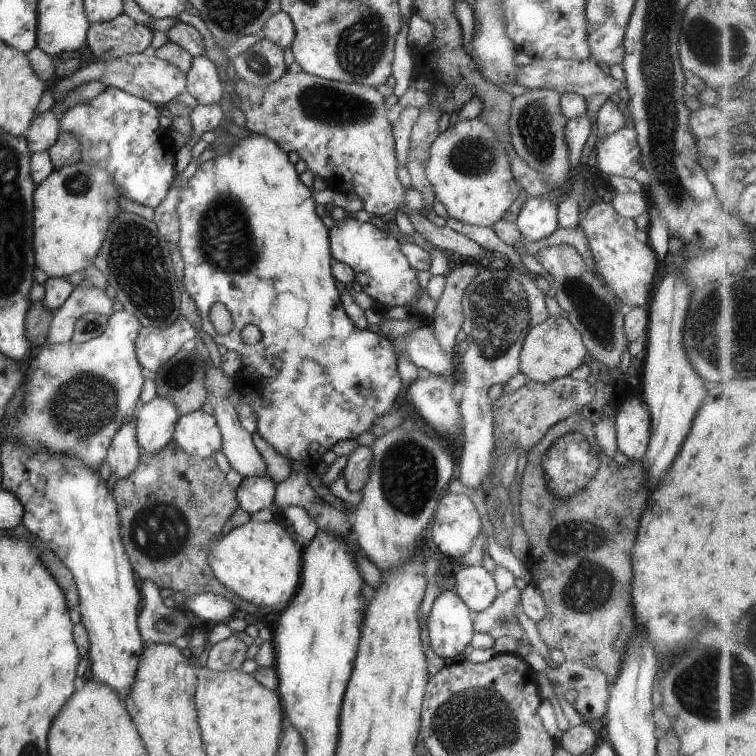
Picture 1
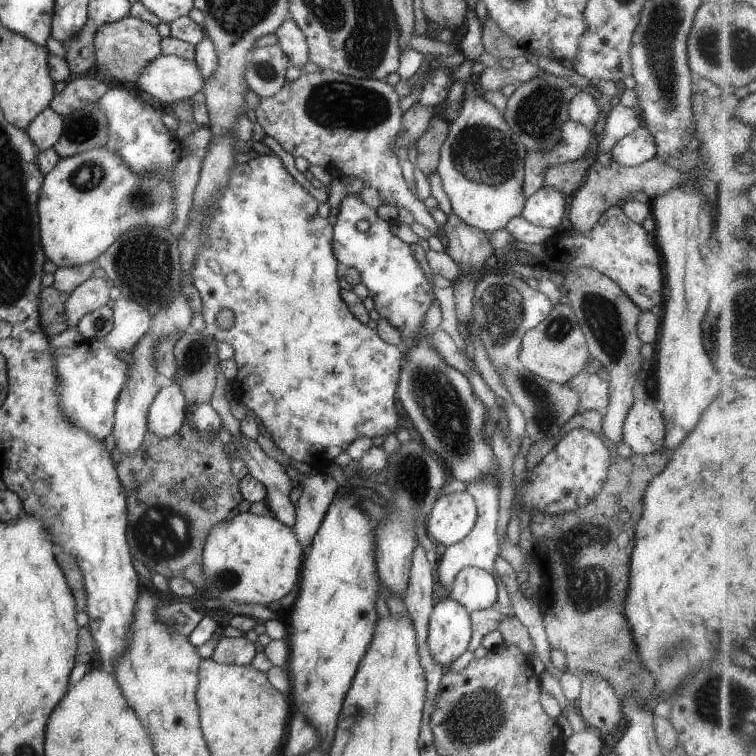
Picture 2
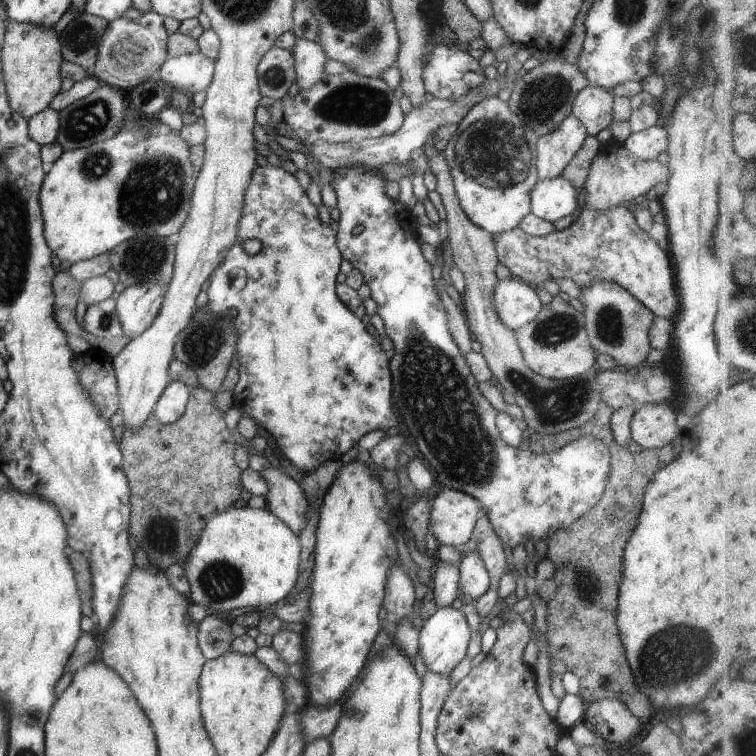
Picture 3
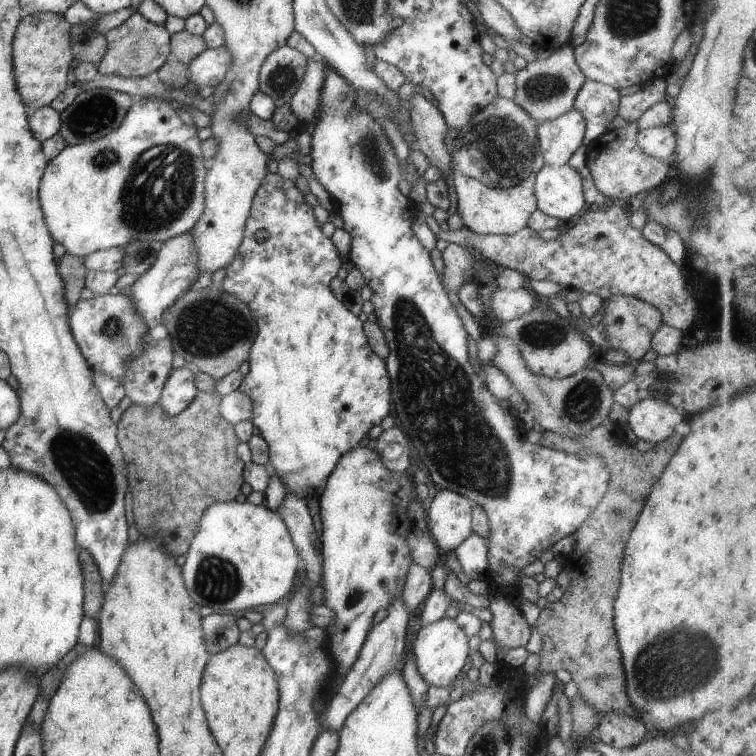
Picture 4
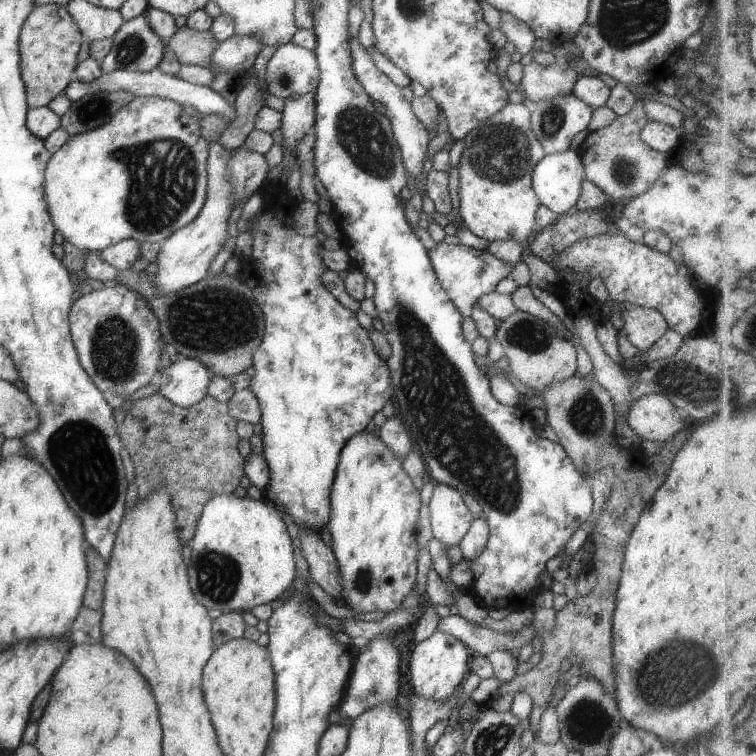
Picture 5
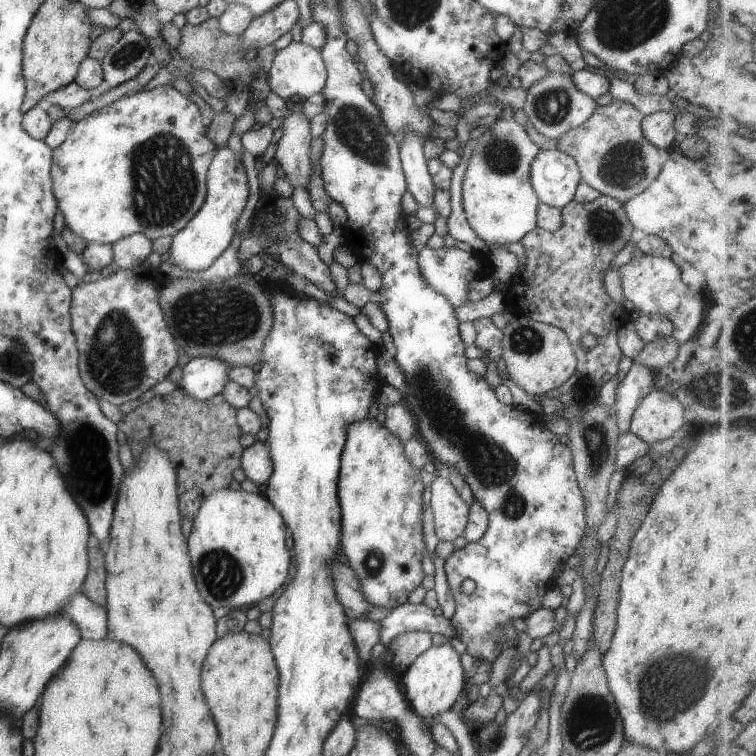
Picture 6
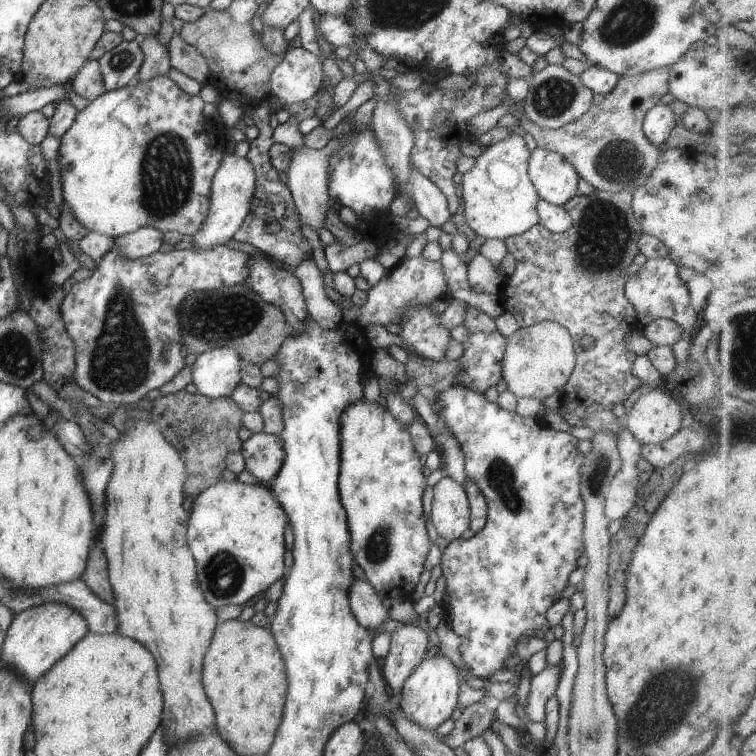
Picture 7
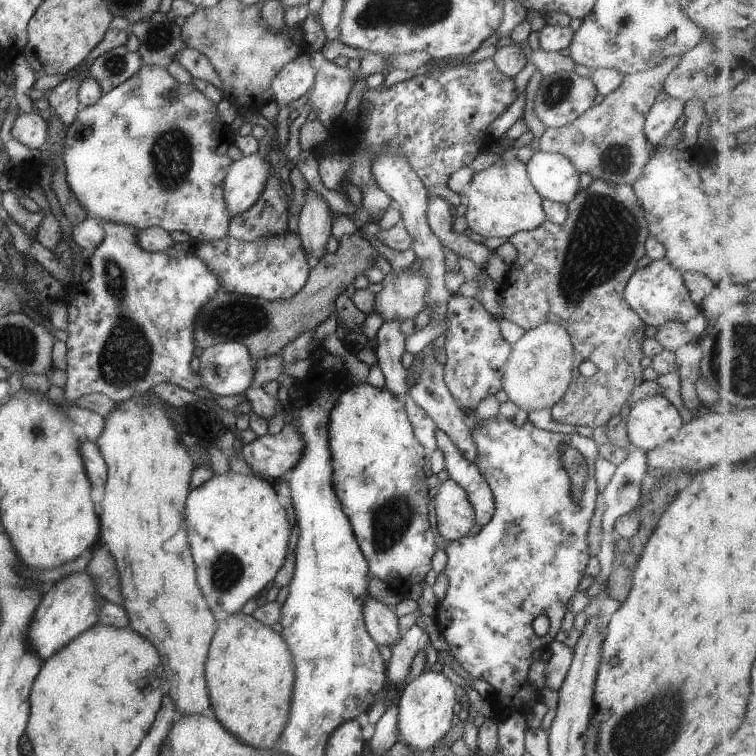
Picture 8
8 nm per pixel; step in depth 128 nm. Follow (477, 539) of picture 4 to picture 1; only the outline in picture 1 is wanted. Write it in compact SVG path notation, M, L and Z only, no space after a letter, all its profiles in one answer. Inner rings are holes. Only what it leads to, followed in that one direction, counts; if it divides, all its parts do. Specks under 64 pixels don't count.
M482 565L456 569L453 591L473 614L485 610L499 593L493 576Z

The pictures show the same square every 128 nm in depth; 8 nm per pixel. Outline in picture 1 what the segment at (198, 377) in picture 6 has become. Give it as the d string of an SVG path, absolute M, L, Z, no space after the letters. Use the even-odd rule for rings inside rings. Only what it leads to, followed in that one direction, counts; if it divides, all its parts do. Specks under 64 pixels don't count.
M153 396L149 402L135 411L135 440L140 450L157 452L171 440L179 412L173 402L161 396Z

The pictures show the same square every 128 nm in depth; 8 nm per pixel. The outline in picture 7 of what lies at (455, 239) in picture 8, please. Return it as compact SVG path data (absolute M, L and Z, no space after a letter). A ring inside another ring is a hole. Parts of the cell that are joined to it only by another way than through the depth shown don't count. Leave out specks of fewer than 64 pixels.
M409 161L409 168L411 168L409 182L411 182L411 192L413 192L413 207L418 216L425 218L431 227L441 226L449 216L452 216L445 196L423 174L417 172L417 168L411 161Z

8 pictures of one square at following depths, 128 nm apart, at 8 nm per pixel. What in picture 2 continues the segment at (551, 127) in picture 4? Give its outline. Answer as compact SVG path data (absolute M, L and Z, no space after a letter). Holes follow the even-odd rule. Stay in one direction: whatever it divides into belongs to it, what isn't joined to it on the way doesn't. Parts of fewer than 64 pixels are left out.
M567 119L560 130L559 142L547 152L525 152L523 167L523 186L521 192L525 199L543 184L543 172L549 166L573 162L581 158L592 138L591 131L583 124Z

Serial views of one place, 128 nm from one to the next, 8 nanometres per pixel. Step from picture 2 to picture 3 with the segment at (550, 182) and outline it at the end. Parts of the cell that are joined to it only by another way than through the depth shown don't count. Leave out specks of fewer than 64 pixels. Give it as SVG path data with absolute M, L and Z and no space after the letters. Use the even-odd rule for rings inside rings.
M587 135L577 154L561 170L560 176L563 176L567 182L571 182L573 188L580 190L580 187L584 185L589 172L589 164L595 158L595 154L599 152L600 144L596 137Z

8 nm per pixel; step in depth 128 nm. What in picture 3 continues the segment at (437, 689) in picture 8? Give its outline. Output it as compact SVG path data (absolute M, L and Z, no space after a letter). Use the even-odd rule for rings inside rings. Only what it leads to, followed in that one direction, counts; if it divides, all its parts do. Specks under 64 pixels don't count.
M449 605L433 612L422 622L422 627L418 632L418 650L427 670L447 677L466 655L470 634L466 618L462 612L459 612L459 609L455 610Z

